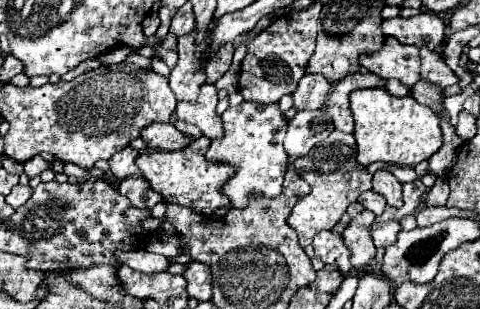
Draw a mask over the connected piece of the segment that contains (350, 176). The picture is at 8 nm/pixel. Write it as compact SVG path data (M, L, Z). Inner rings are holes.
M338 130L330 132L330 136L314 146L310 154L296 158L294 168L312 186L312 192L292 208L292 214L288 218L288 224L298 232L298 242L304 248L312 244L312 238L320 230L332 230L346 214L346 208L356 202L362 192L370 190L372 174L356 160L354 134L342 134Z

